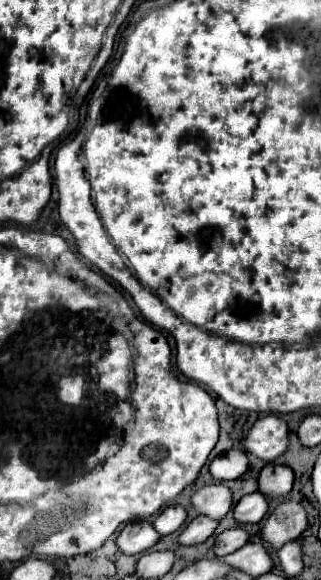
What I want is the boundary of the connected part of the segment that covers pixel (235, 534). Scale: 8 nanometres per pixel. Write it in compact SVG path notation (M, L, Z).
M236 527L236 529L228 529L224 533L220 533L216 537L216 545L214 545L214 553L218 557L224 557L228 553L234 553L236 549L244 547L246 543L250 541L250 533L242 527Z

